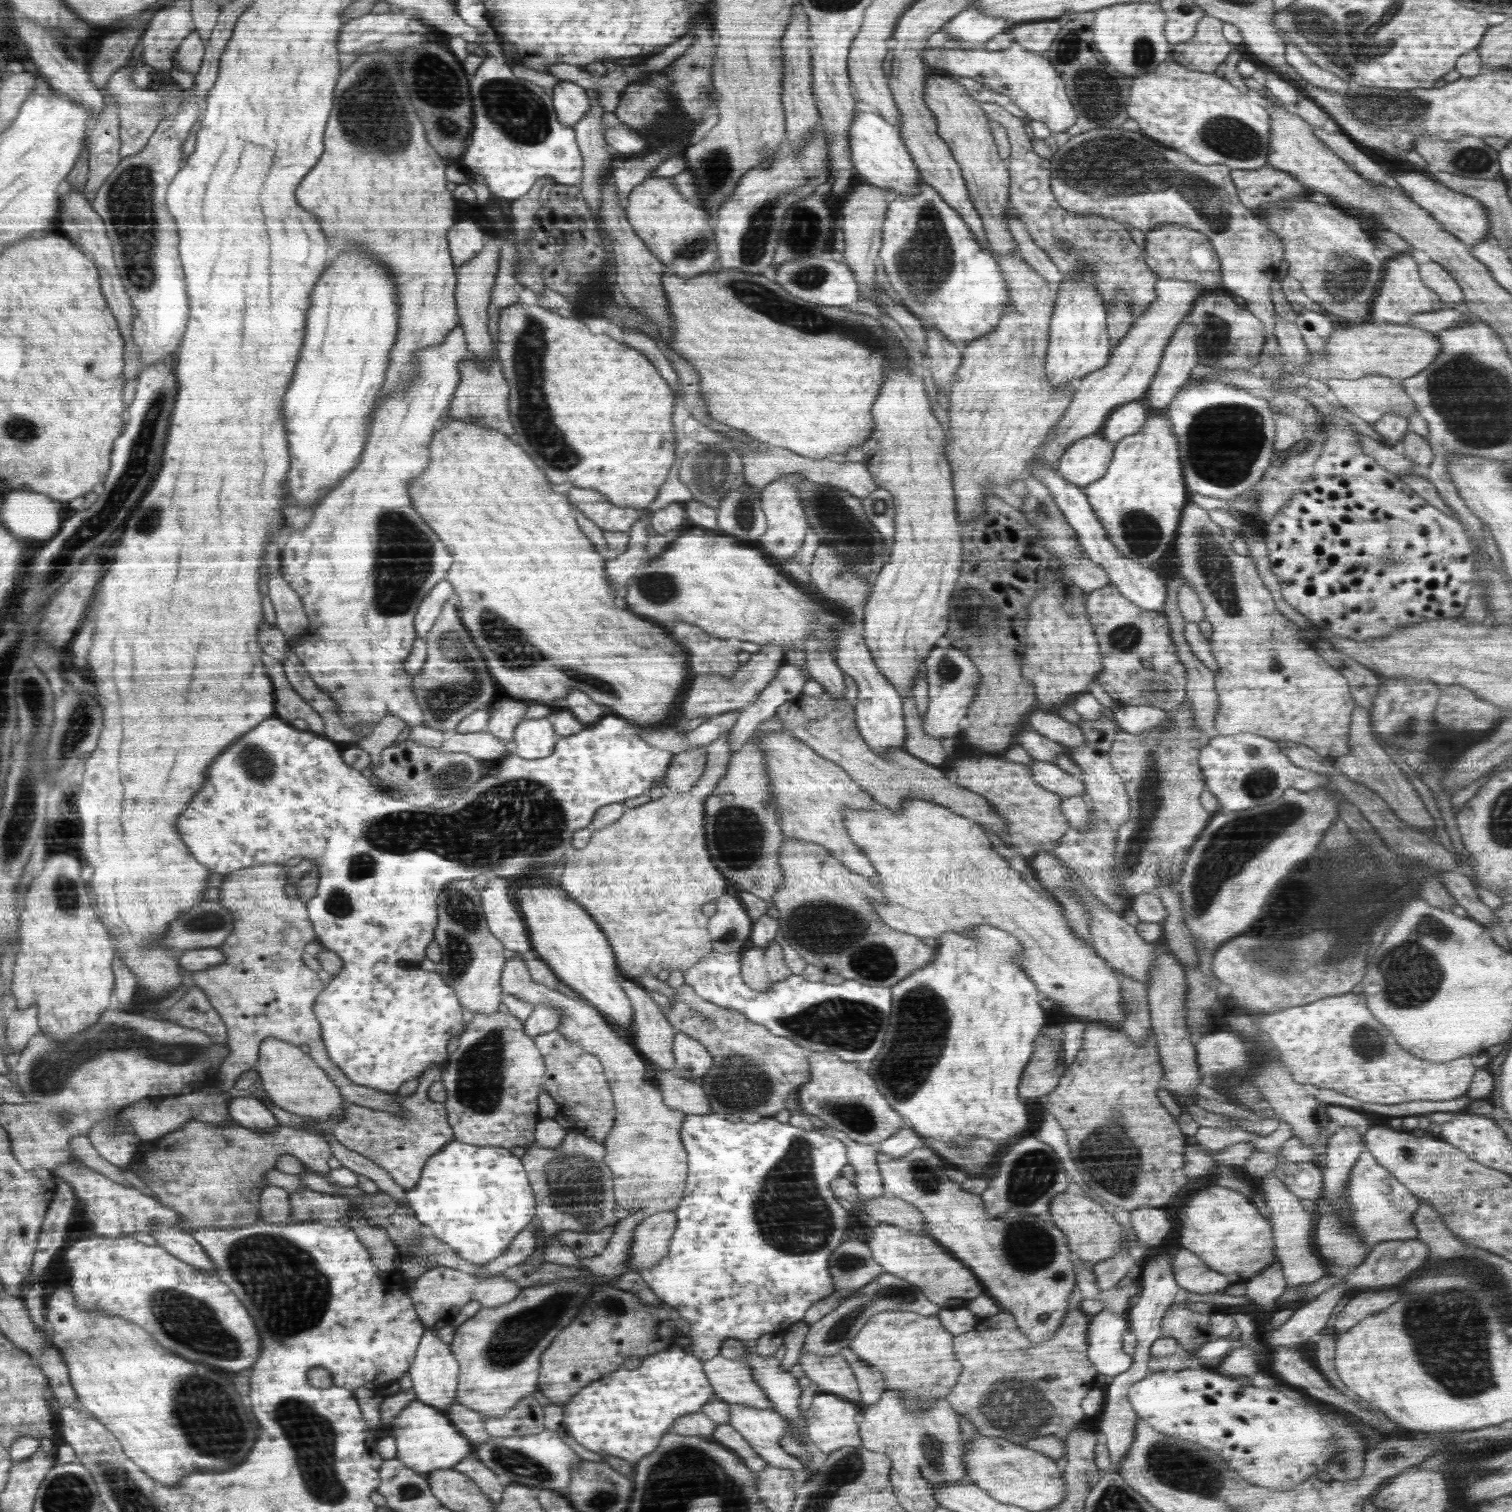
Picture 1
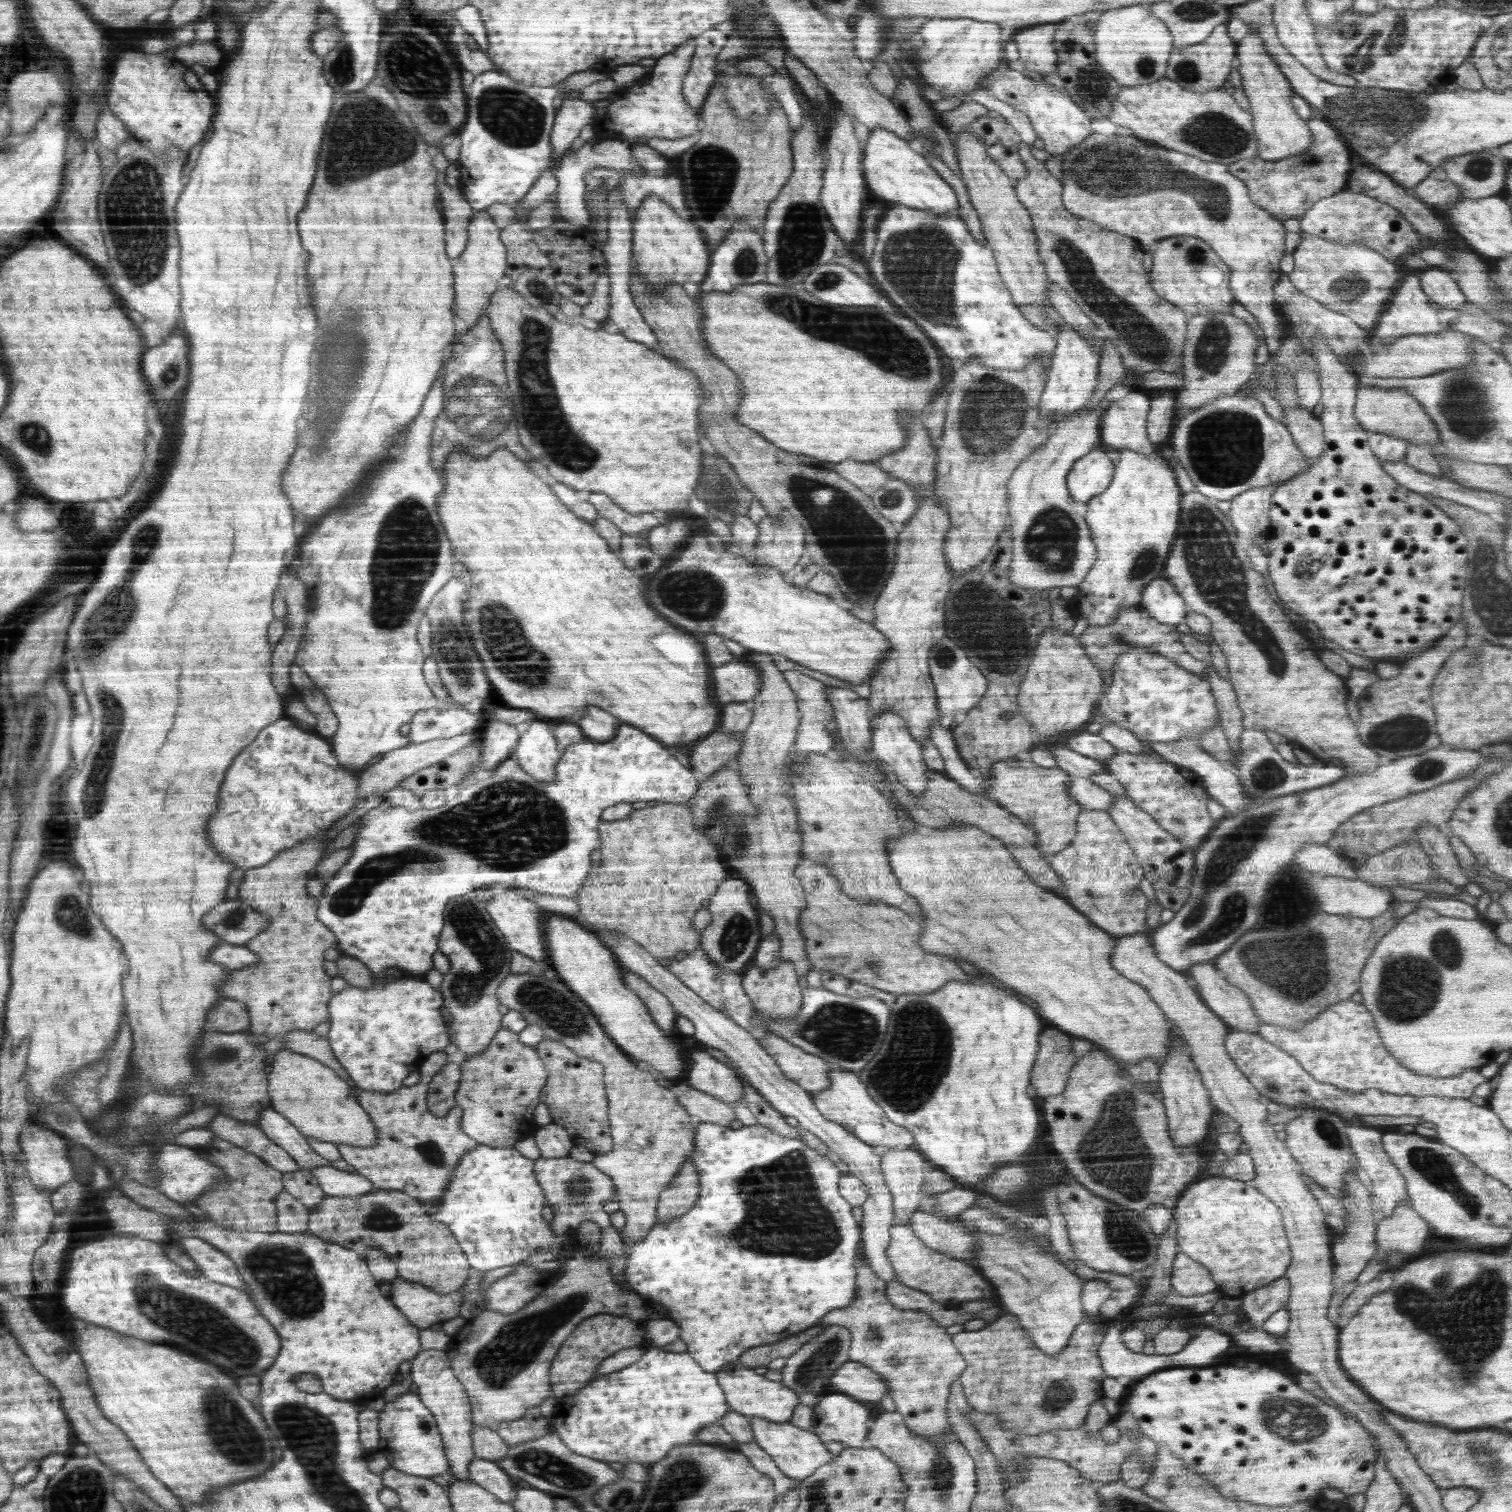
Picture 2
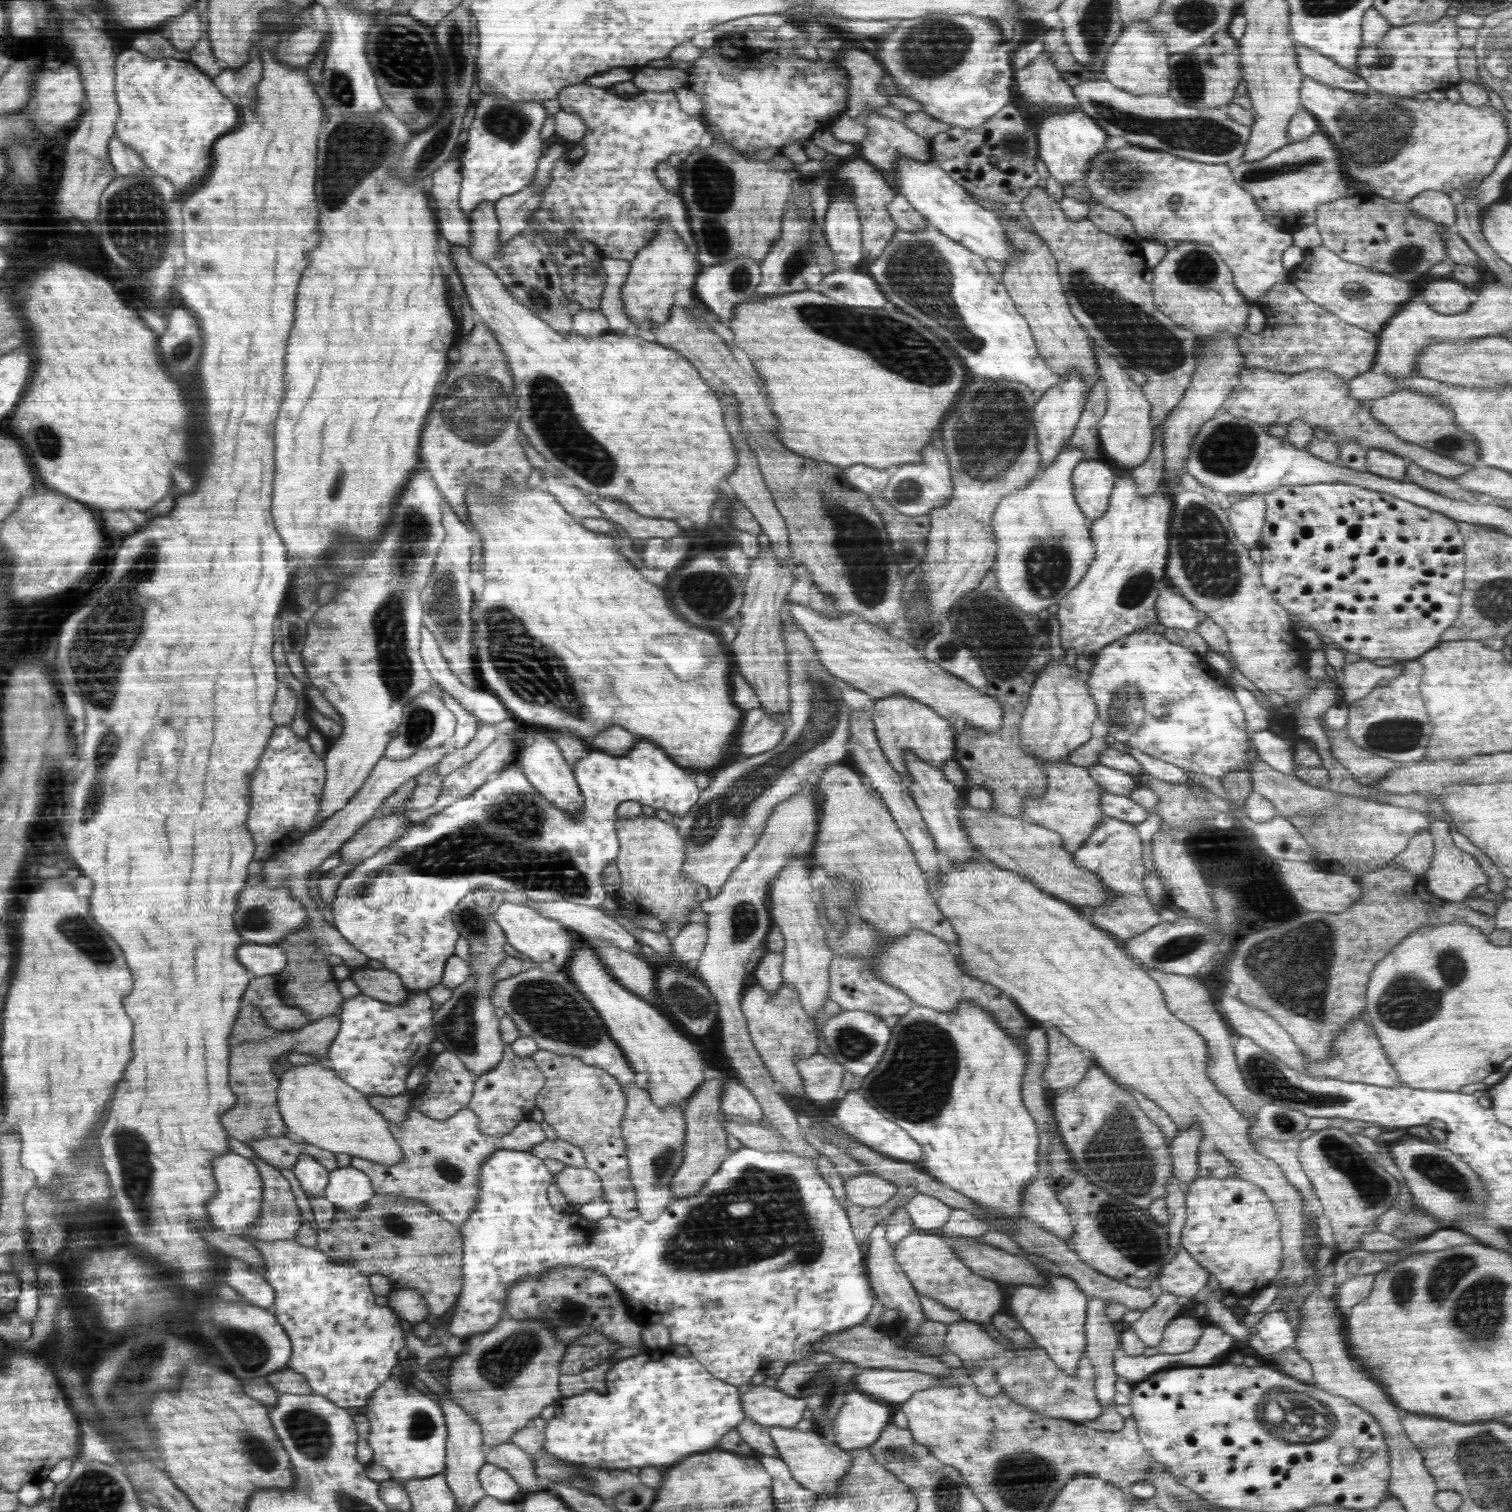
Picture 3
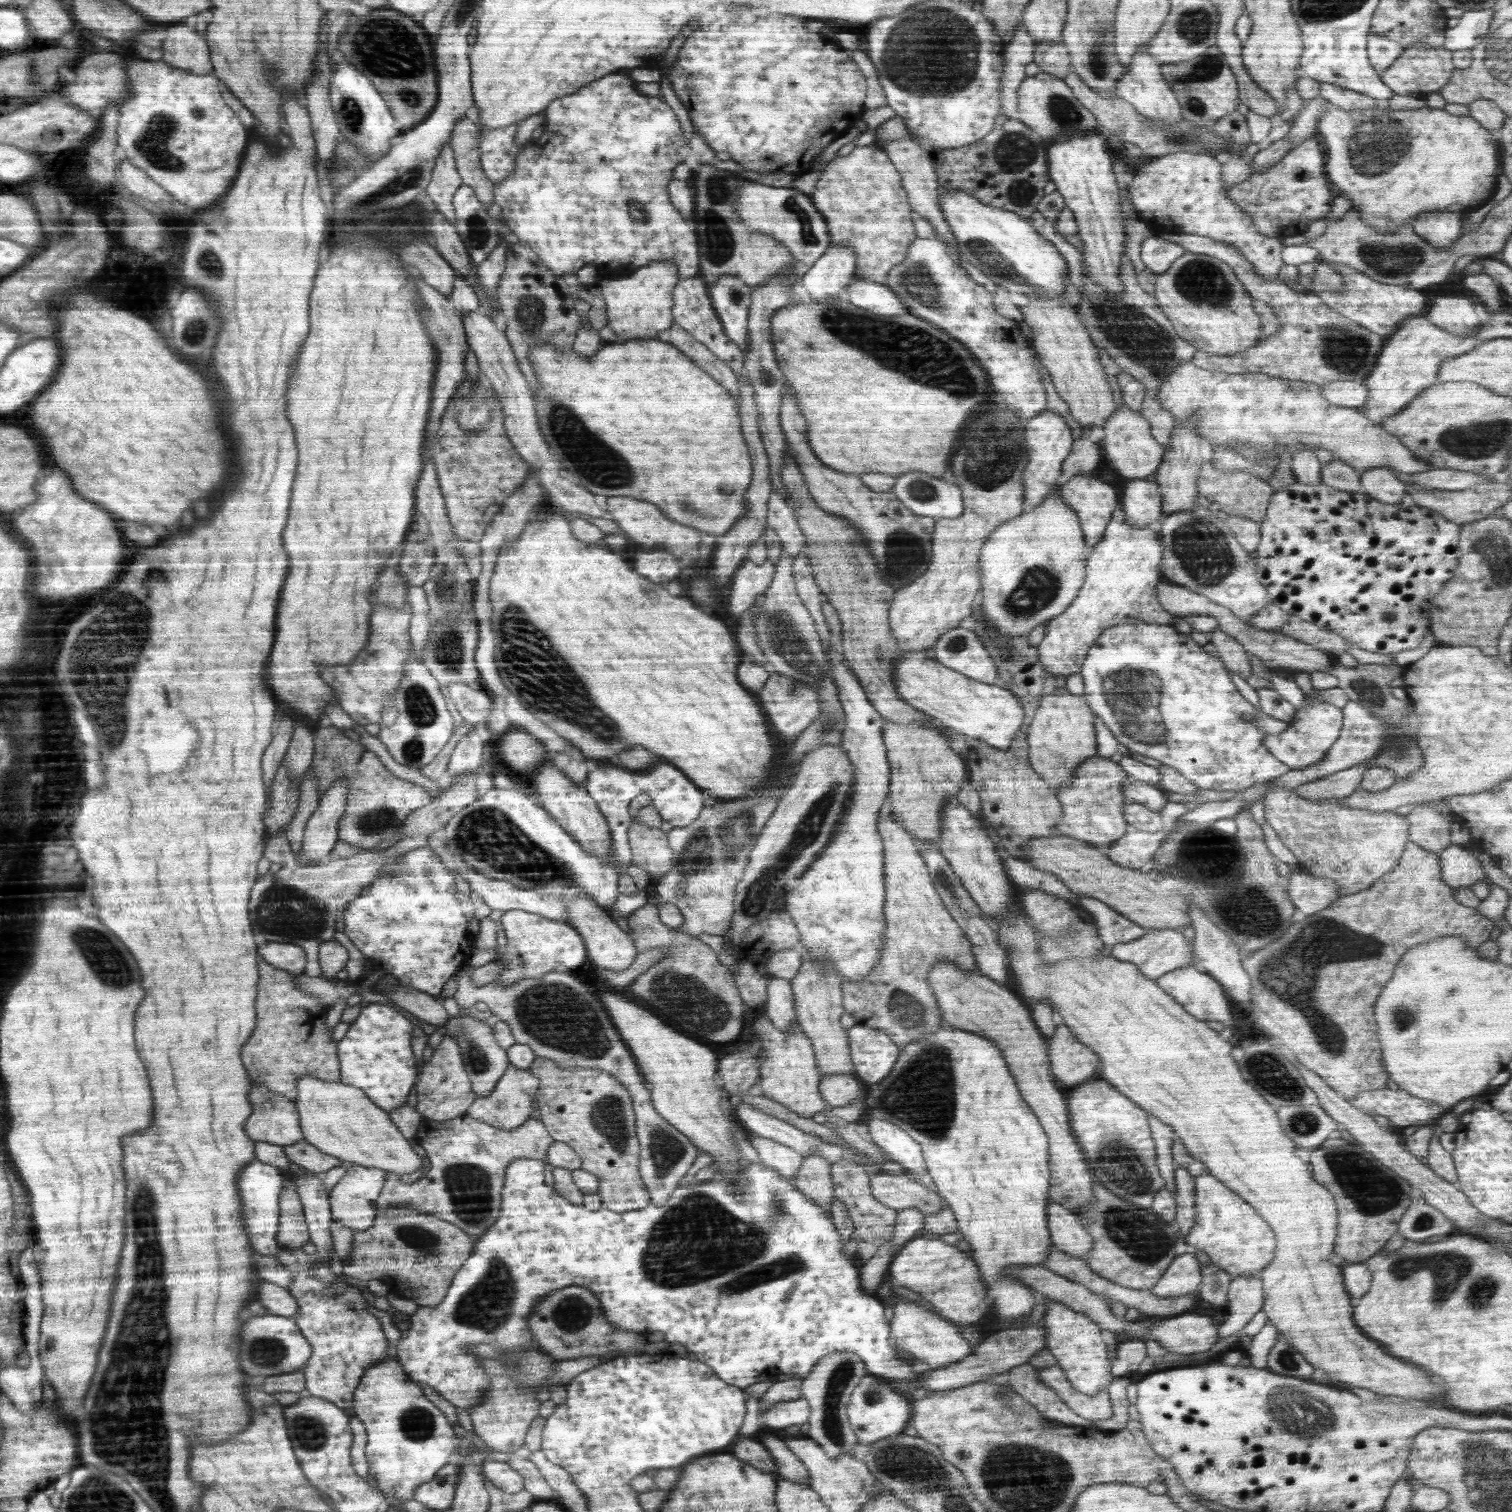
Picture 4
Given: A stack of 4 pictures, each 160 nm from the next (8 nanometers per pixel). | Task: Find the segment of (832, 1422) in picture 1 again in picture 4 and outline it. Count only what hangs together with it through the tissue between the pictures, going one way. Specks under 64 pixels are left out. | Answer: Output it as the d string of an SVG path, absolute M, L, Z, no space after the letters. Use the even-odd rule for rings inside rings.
M867 1374L853 1390L846 1414L849 1418L849 1426L856 1432L862 1446L870 1446L874 1442L883 1441L888 1437L896 1437L904 1430L912 1416L910 1400L904 1398L900 1392L892 1390L888 1384L884 1384L880 1377Z

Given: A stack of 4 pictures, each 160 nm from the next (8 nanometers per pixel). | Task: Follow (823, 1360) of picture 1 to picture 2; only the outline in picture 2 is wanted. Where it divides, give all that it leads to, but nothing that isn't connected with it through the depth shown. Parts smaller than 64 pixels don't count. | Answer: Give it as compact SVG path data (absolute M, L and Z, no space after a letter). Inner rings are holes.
M850 1360L834 1371L829 1384L836 1392L847 1394L860 1402L876 1404L884 1395L889 1395L887 1384L875 1370Z

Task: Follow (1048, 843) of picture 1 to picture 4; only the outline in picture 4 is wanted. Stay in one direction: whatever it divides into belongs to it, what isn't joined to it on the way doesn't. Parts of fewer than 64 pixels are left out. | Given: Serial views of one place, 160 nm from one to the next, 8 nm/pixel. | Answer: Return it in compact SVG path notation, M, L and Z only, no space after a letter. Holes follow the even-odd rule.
M1096 756L1081 762L1077 769L1073 770L1073 777L1065 785L1055 789L1063 806L1062 818L1056 826L1056 832L1101 850L1116 841L1130 828L1123 817L1122 808L1128 800L1125 799L1121 785L1130 778L1129 774L1118 766L1115 757Z

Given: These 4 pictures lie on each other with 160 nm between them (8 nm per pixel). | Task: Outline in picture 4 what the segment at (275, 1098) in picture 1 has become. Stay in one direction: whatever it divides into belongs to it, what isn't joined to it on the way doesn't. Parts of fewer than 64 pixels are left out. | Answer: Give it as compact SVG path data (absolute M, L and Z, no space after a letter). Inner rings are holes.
M305 1076L298 1080L296 1107L304 1140L326 1154L354 1165L399 1175L414 1172L422 1166L422 1160L394 1126L389 1113L370 1099L362 1089L341 1082L324 1082Z

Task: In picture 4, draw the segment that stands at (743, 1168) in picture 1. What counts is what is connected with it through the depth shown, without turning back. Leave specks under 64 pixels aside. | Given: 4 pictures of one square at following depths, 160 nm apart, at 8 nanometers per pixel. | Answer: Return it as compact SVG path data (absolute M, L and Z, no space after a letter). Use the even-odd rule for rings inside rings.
M521 1158L508 1166L506 1172L506 1181L504 1190L502 1190L502 1205L500 1217L496 1224L490 1228L481 1237L477 1238L474 1253L461 1266L458 1273L453 1278L452 1284L446 1293L445 1300L440 1305L434 1307L419 1306L414 1315L411 1315L412 1327L408 1332L401 1331L400 1343L398 1343L397 1353L398 1362L405 1369L405 1373L414 1380L414 1382L423 1382L428 1384L443 1396L454 1406L472 1410L484 1401L485 1394L492 1389L492 1375L484 1372L482 1364L478 1362L480 1358L473 1353L466 1353L462 1346L467 1344L491 1344L500 1349L536 1349L543 1355L548 1355L537 1346L536 1339L533 1338L532 1329L530 1329L528 1318L536 1310L538 1304L545 1300L552 1292L558 1292L566 1286L586 1287L590 1289L595 1297L598 1298L602 1310L608 1319L617 1329L623 1331L636 1331L641 1334L650 1334L652 1332L663 1332L668 1334L666 1341L669 1343L680 1342L684 1348L694 1352L696 1358L713 1367L714 1372L724 1381L732 1386L739 1386L742 1389L748 1388L757 1382L764 1382L772 1379L774 1376L782 1374L789 1377L806 1378L808 1373L815 1367L818 1361L834 1352L853 1352L864 1359L868 1374L886 1377L888 1380L902 1381L910 1384L915 1395L929 1395L932 1390L923 1388L923 1367L914 1361L901 1358L896 1349L890 1348L888 1344L888 1334L892 1334L891 1326L884 1320L882 1314L882 1304L866 1294L861 1287L861 1274L856 1278L856 1266L850 1260L850 1257L842 1251L844 1249L845 1239L841 1238L841 1233L833 1223L831 1216L822 1210L814 1199L805 1195L798 1187L794 1186L792 1180L787 1181L774 1168L764 1164L750 1162L745 1169L737 1172L737 1184L739 1189L730 1182L728 1177L719 1176L702 1182L693 1182L686 1184L681 1189L676 1189L672 1196L662 1206L656 1206L649 1203L648 1206L639 1210L617 1214L616 1211L607 1210L606 1207L600 1207L596 1212L590 1212L584 1205L574 1204L569 1199L558 1194L556 1188L552 1188L544 1183L544 1168L546 1162L543 1160Z

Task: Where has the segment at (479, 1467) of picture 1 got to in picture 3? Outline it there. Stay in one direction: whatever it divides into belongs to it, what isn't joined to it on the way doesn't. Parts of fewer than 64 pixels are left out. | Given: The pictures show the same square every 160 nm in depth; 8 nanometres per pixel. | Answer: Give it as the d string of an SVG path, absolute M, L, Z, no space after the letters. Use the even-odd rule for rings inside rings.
M489 1462L482 1466L480 1480L485 1494L499 1501L512 1501L514 1494L521 1491L520 1484L507 1470Z

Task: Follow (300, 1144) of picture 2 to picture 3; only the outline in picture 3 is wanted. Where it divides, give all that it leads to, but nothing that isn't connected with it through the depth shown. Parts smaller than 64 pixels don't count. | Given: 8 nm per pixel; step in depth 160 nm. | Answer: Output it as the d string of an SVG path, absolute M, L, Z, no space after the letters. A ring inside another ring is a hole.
M302 1153L294 1165L293 1172L308 1200L313 1196L323 1196L329 1184L329 1170L326 1170L325 1166L309 1154Z

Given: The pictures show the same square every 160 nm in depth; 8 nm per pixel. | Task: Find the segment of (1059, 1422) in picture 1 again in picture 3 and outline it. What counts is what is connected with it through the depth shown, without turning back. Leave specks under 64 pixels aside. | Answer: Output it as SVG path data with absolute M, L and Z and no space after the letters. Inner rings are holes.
M974 1321L950 1323L944 1341L965 1364L967 1370L973 1368L973 1375L969 1376L969 1382L975 1385L984 1396L994 1397L997 1394L1008 1394L1018 1403L1038 1412L1038 1415L1074 1423L1092 1421L1103 1414L1104 1409L1094 1392L1094 1369L1086 1351L1081 1356L1074 1376L1067 1375L1061 1367L1058 1367L1042 1347L1031 1349L1014 1344L1012 1348L1008 1348L988 1335L982 1325Z

